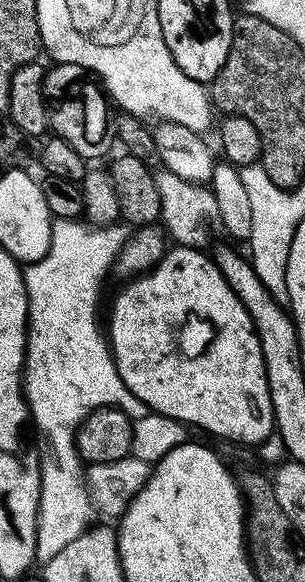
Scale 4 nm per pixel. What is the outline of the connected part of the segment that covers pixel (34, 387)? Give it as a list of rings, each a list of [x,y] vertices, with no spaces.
[[[83,219],[78,220],[58,220],[52,221],[52,245],[49,252],[45,254],[40,261],[34,261],[33,264],[27,265],[23,269],[24,285],[28,291],[28,351],[24,353],[24,399],[28,402],[28,410],[32,414],[35,427],[44,431],[44,436],[48,439],[48,448],[52,451],[52,468],[48,466],[41,467],[40,470],[40,513],[38,514],[38,527],[36,527],[36,559],[41,565],[50,562],[50,558],[55,558],[66,546],[70,546],[70,542],[74,542],[74,538],[82,538],[82,534],[93,527],[92,520],[98,516],[98,508],[92,498],[92,493],[88,491],[86,483],[86,468],[80,458],[80,452],[76,448],[76,432],[80,428],[81,422],[87,418],[96,408],[107,408],[115,406],[124,409],[129,414],[140,414],[145,411],[146,405],[144,401],[137,398],[135,392],[131,391],[124,379],[120,377],[119,370],[116,369],[116,359],[112,356],[112,350],[109,341],[106,339],[105,333],[96,325],[96,299],[100,296],[100,283],[108,276],[108,270],[115,265],[117,256],[124,248],[130,237],[130,228],[127,223],[117,222],[115,224],[106,224],[103,226],[93,226],[91,223],[85,222]]]

